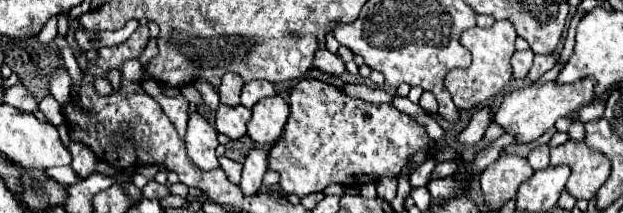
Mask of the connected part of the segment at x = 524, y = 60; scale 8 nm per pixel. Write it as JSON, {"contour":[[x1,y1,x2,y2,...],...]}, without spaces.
{"contour":[[524,50,524,52,516,52,512,56,512,68,514,68,514,78,520,80,520,78,526,78,530,66,532,66,532,58,534,58,534,52,532,50]]}

